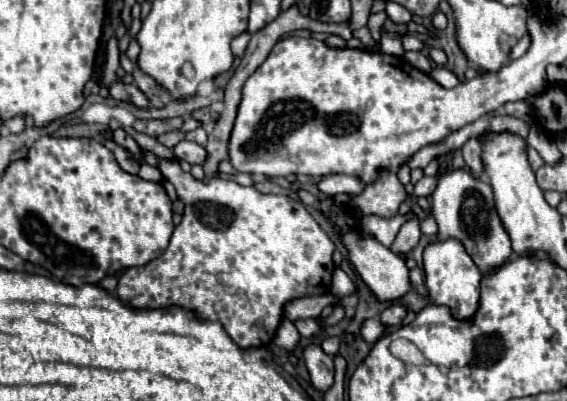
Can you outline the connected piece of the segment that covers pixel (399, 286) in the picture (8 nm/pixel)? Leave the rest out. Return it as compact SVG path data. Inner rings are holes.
M349 232L349 234L341 236L341 240L343 240L343 244L349 250L351 264L355 266L355 270L359 272L359 276L363 278L363 282L367 284L367 288L371 290L371 294L379 302L399 300L399 298L403 298L411 290L409 268L405 266L403 258L399 258L397 254L393 254L389 248L385 248L383 244L379 244L375 238L365 238L359 232Z

